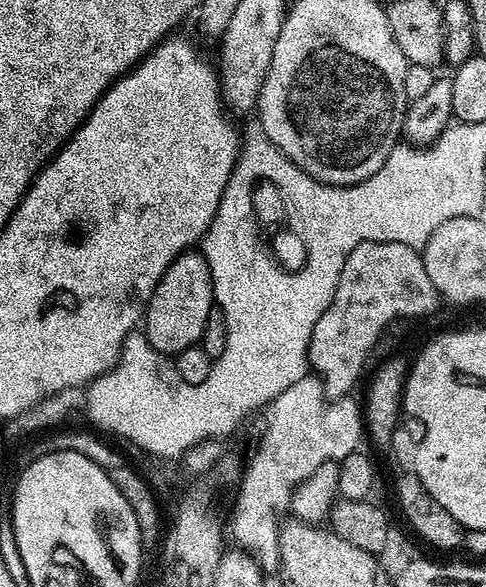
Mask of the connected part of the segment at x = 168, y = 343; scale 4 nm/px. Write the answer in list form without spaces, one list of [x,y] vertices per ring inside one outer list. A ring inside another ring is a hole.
[[[201,251],[181,253],[168,271],[164,271],[146,305],[144,332],[148,343],[158,353],[183,353],[188,347],[201,342],[209,313],[215,308],[212,271],[208,271],[206,256]]]

